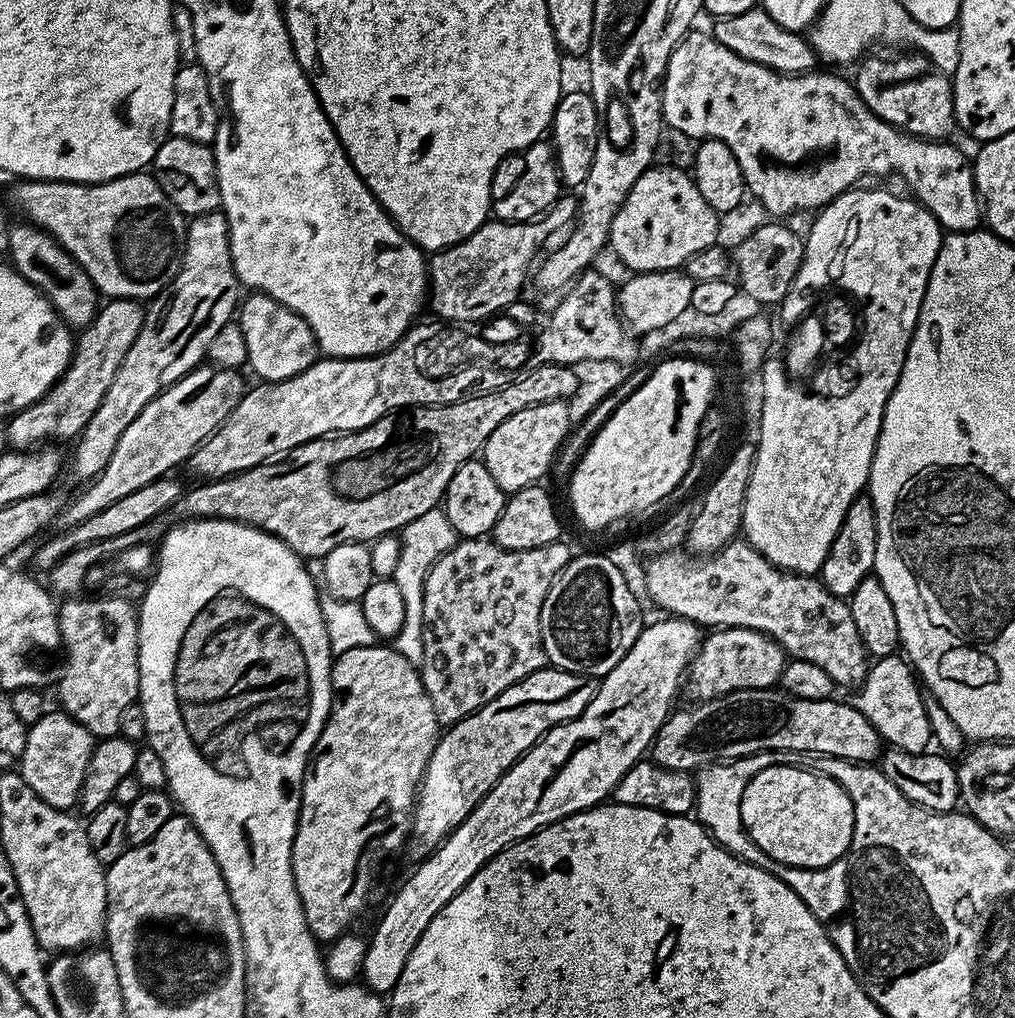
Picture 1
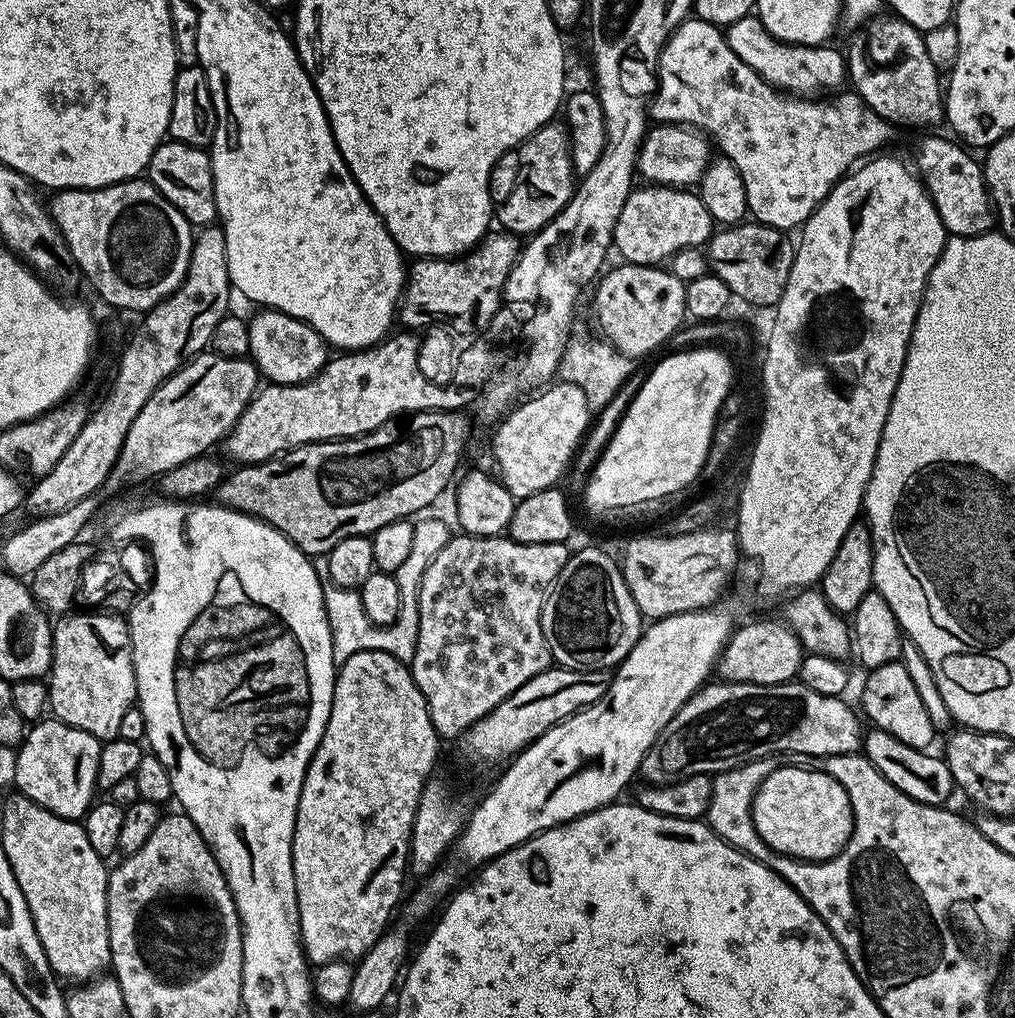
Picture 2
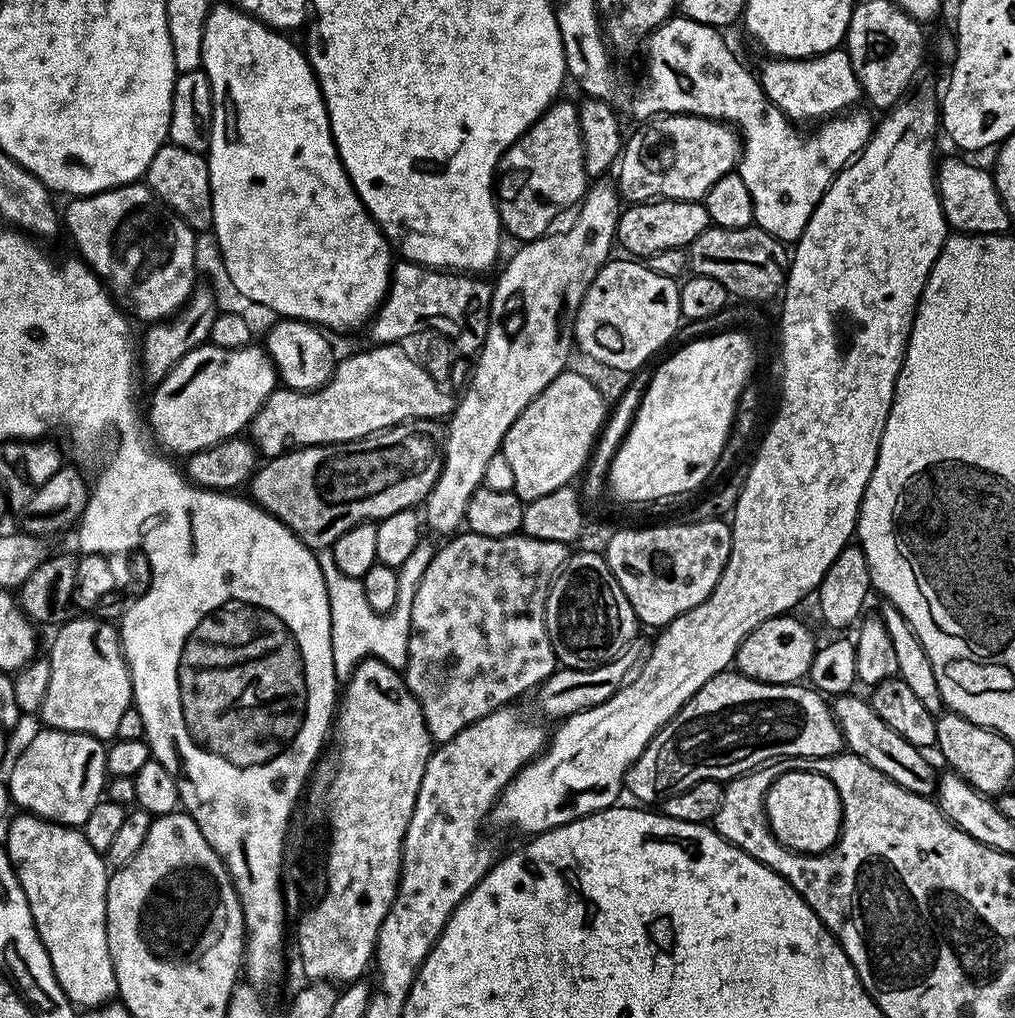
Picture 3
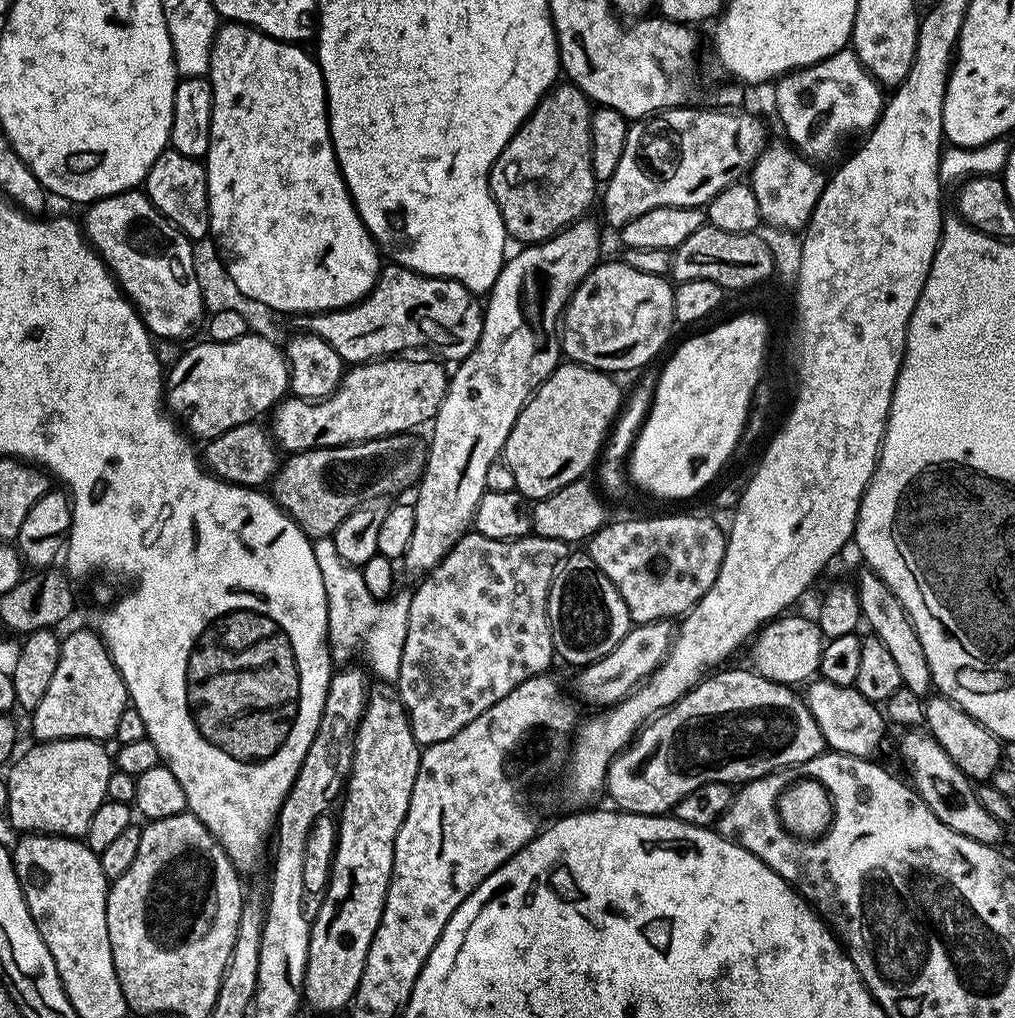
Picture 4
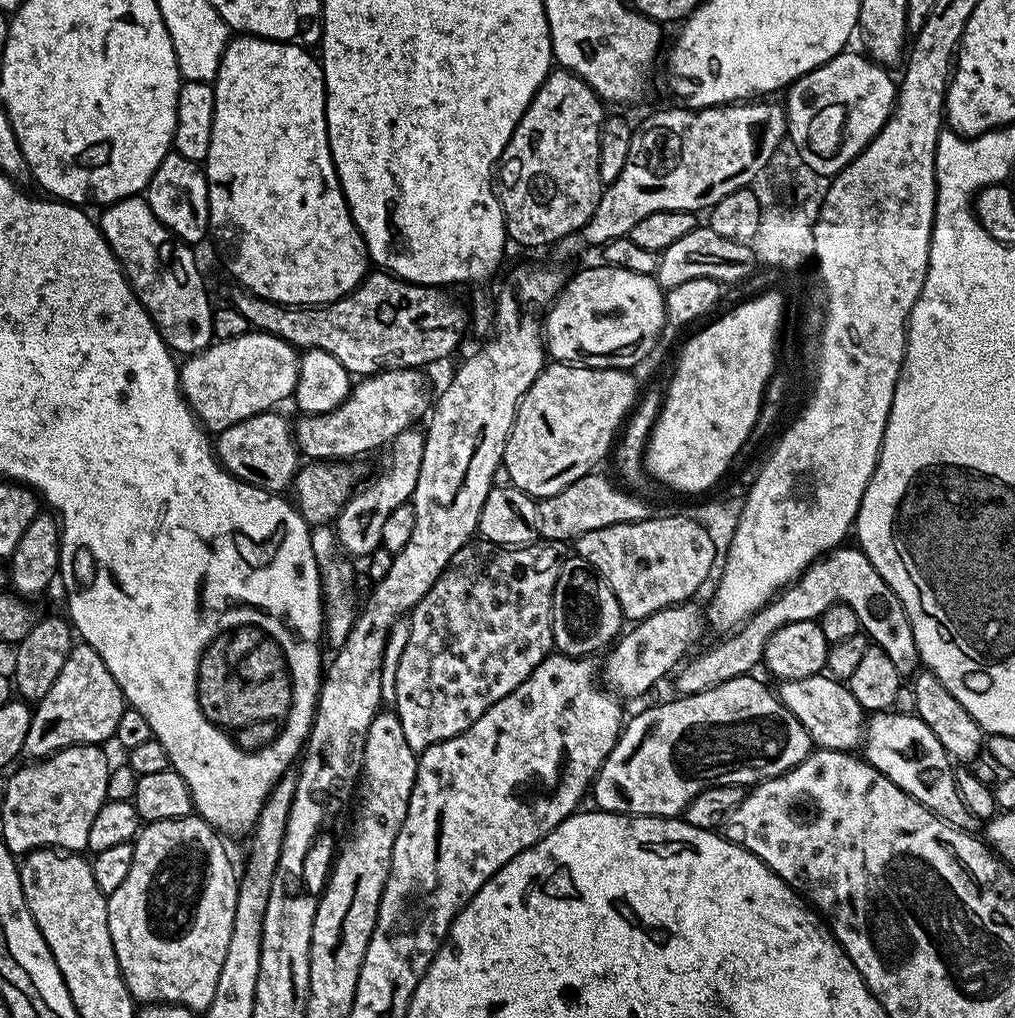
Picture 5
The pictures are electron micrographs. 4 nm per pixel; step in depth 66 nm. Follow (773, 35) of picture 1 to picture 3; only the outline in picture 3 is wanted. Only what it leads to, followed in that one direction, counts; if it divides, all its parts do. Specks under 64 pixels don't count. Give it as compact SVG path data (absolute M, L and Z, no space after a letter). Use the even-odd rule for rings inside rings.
M837 50L835 52L824 52L821 56L808 56L804 60L781 60L779 58L765 59L765 64L758 68L758 79L764 87L764 93L788 115L789 120L801 122L800 120L823 121L831 118L845 110L851 109L856 99L861 99L860 83L854 74L854 66L850 62L847 51Z

